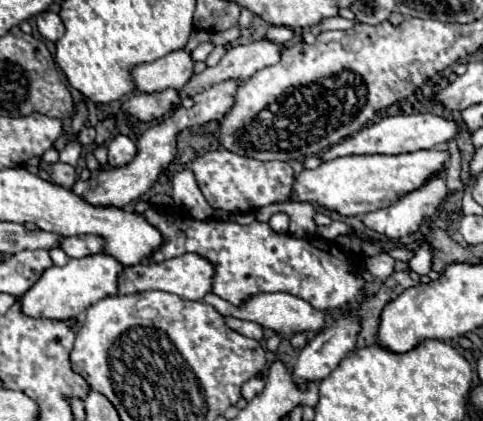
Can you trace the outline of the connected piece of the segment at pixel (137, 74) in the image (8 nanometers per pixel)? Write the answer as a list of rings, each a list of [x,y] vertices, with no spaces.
[[[183,49],[171,51],[169,55],[157,59],[157,61],[139,63],[139,65],[135,65],[131,69],[131,81],[135,83],[133,93],[139,95],[139,93],[159,93],[163,89],[181,89],[191,79],[191,73],[193,73],[193,59],[191,59],[191,55],[185,53]]]

